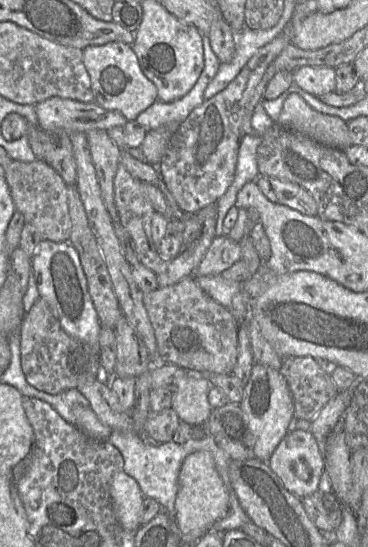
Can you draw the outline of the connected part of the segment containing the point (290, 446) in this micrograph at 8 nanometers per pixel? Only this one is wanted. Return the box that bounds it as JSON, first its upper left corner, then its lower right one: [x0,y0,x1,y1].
[267,431,325,499]

